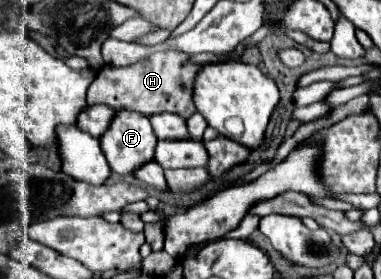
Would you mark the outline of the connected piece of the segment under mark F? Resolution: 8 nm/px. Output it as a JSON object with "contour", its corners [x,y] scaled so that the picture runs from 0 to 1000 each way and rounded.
{"contour":[[[304,401],[294,423],[294,444],[283,452],[283,473],[262,487],[262,530],[304,624],[346,624],[367,588],[388,581],[404,566],[404,530],[409,530],[409,480],[394,452],[394,430],[383,416],[367,416],[362,401]]]}

